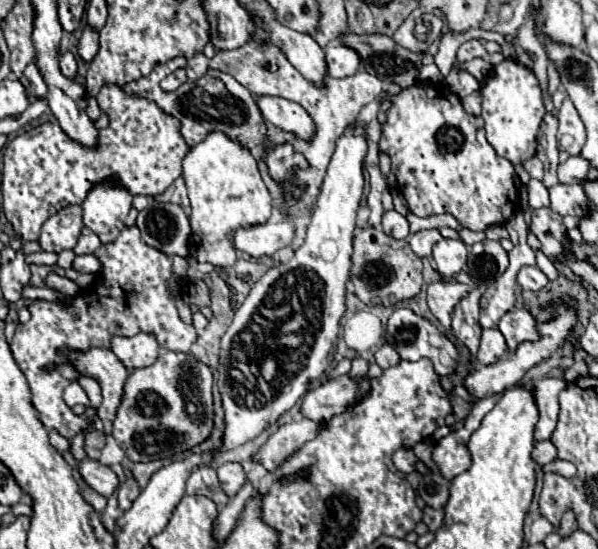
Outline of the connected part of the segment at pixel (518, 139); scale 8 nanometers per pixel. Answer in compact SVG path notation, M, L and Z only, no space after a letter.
M505 60L495 66L489 80L481 84L481 94L487 142L493 146L493 150L513 164L521 164L535 156L537 132L545 116L541 88L535 74L517 60Z

